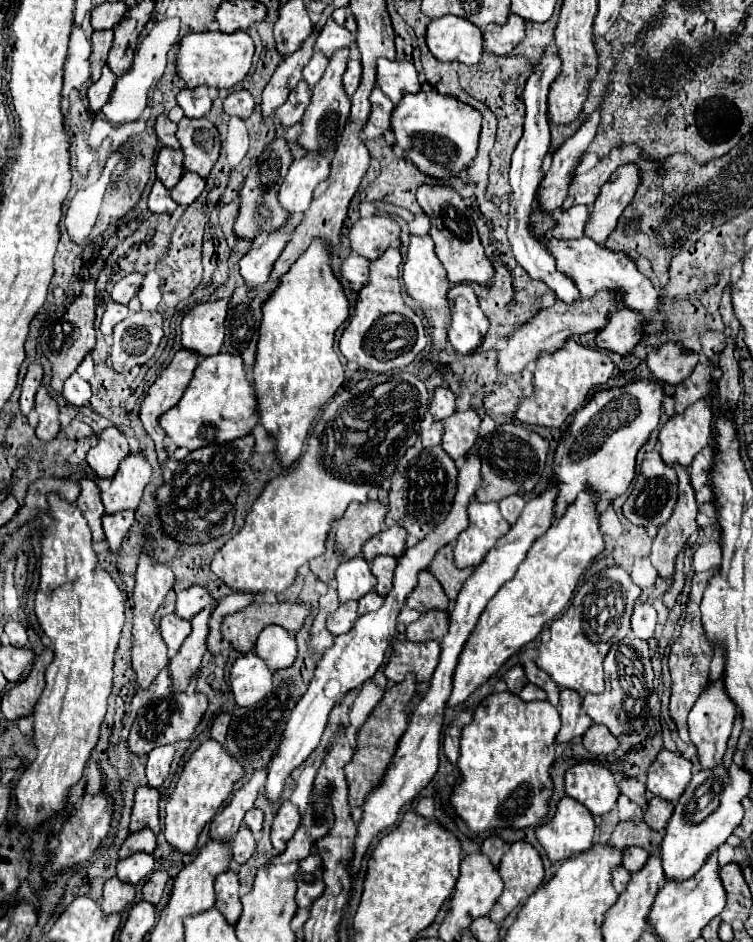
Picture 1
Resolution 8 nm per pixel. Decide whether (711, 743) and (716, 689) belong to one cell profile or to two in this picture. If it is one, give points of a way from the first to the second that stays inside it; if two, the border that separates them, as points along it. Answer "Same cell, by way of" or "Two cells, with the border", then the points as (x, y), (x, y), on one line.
Same cell, by way of (698, 713)

